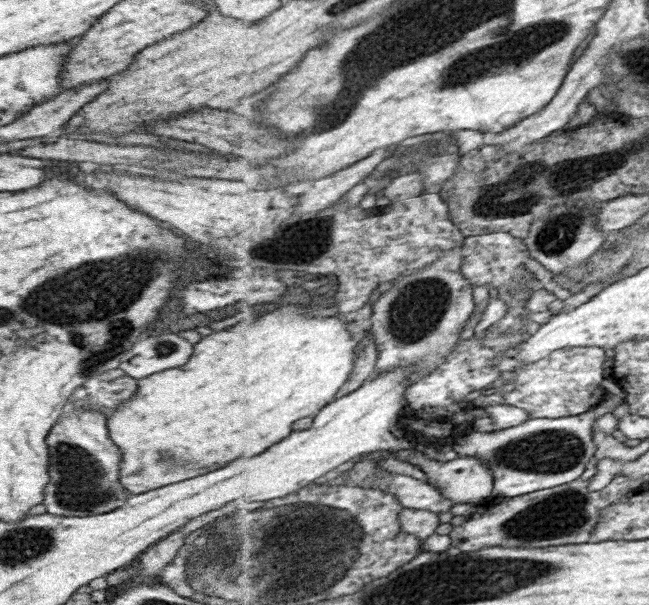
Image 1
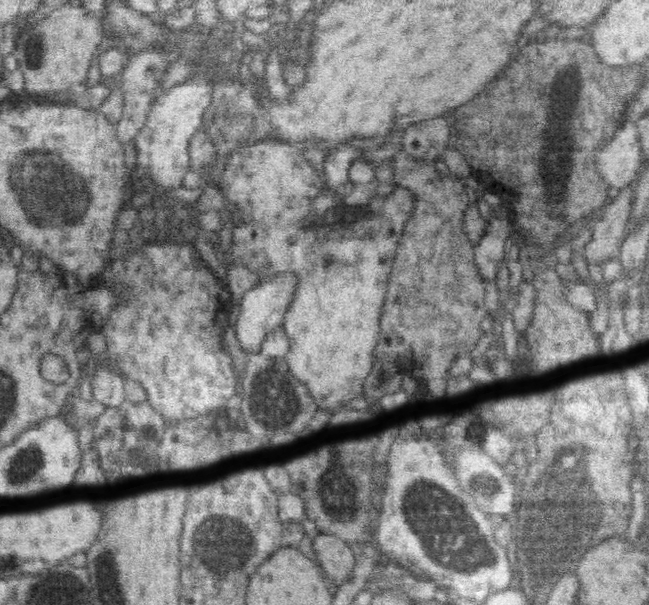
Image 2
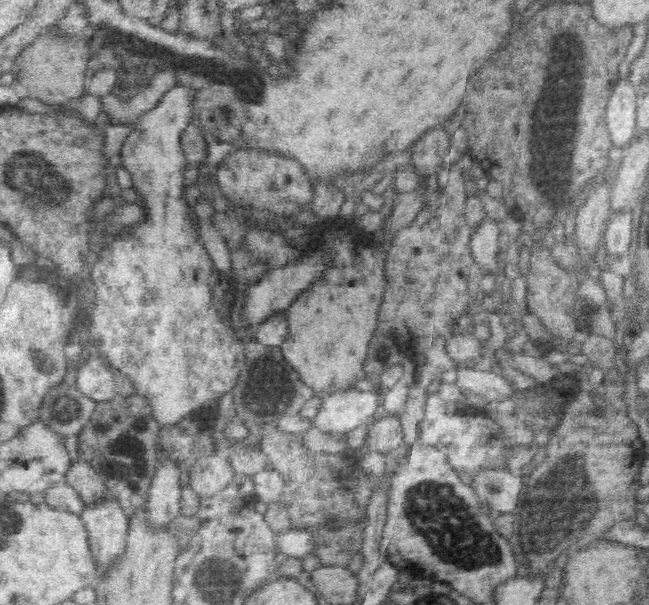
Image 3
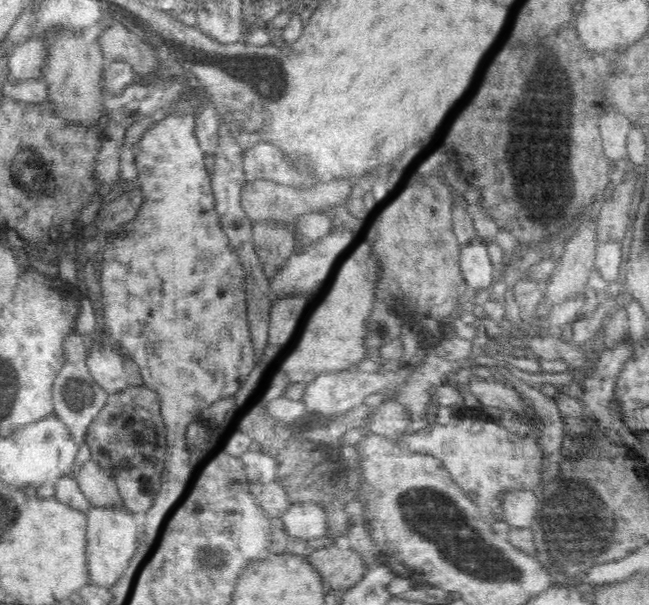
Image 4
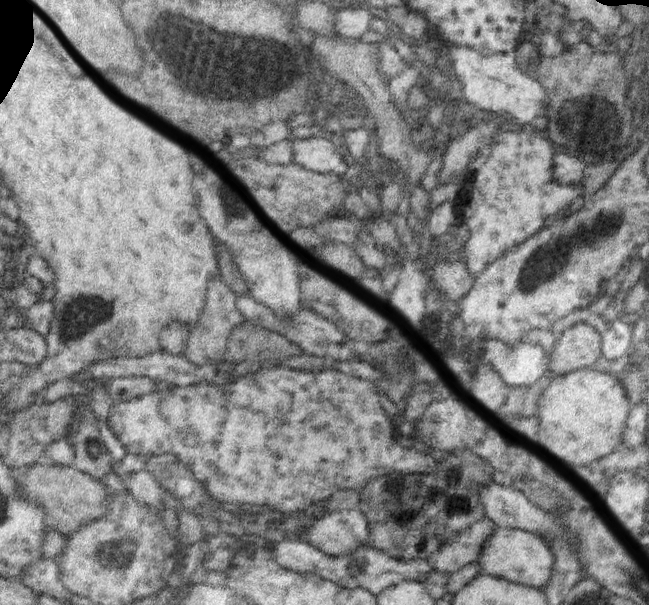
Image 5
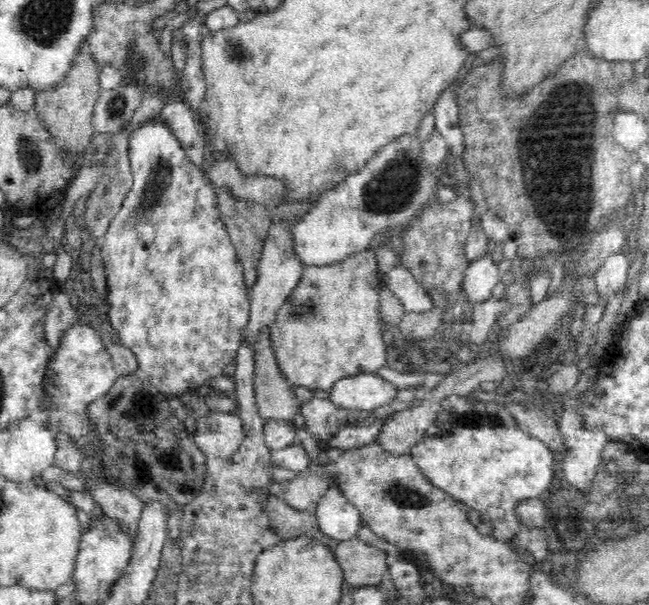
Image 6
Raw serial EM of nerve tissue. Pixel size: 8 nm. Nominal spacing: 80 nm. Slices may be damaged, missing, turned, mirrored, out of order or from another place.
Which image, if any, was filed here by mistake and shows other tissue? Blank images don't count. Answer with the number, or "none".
1

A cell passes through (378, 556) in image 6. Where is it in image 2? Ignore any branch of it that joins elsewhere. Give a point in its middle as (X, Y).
(338, 561)

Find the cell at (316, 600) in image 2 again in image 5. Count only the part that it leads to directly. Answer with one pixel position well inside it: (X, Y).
(581, 415)

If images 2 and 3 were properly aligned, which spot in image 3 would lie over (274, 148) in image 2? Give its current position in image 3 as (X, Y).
(271, 151)

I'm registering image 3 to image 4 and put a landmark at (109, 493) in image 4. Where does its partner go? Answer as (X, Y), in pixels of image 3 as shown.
(103, 498)

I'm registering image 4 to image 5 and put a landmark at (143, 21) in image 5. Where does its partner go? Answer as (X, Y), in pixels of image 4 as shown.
(559, 61)

